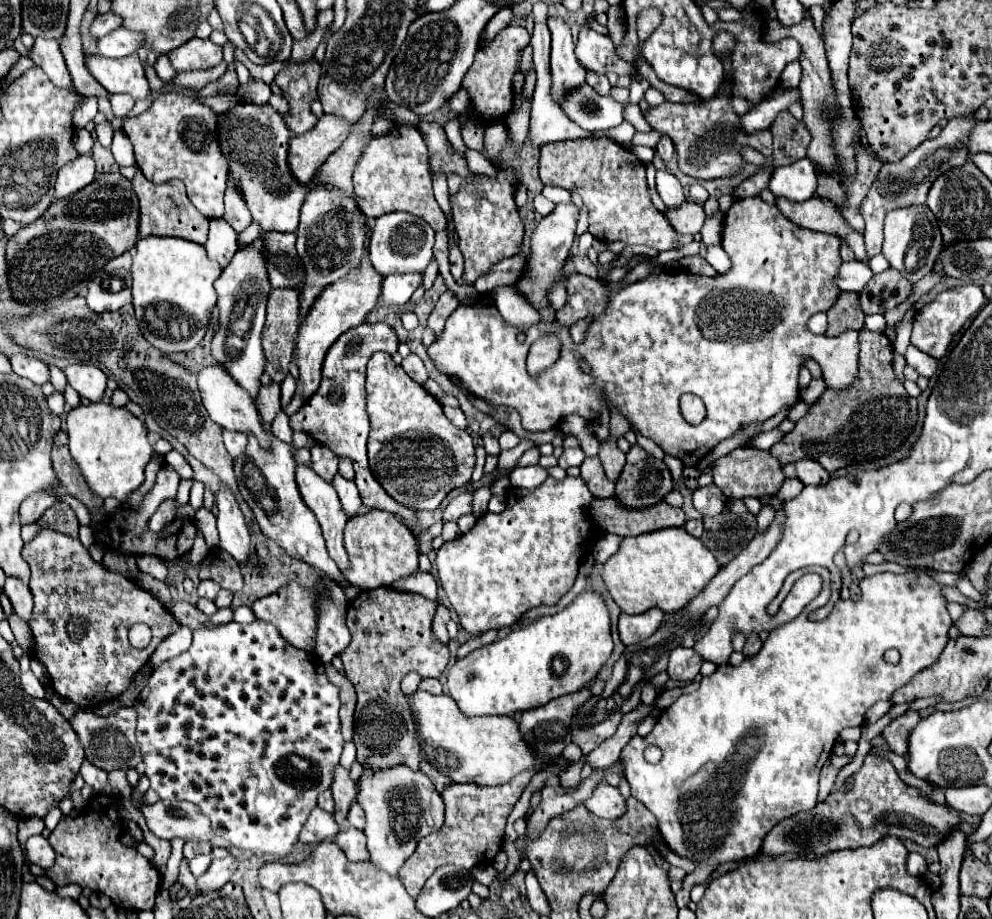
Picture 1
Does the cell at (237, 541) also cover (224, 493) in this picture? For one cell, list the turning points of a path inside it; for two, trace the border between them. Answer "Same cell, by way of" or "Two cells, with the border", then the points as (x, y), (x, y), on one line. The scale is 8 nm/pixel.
Same cell, by way of (226, 530)

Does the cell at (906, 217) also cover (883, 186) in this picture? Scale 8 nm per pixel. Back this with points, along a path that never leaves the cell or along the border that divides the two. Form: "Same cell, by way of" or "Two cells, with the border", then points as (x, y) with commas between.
Two cells, with the border (882, 253), (882, 245), (884, 244), (883, 229), (885, 216), (891, 210), (906, 208), (914, 205), (926, 205)

